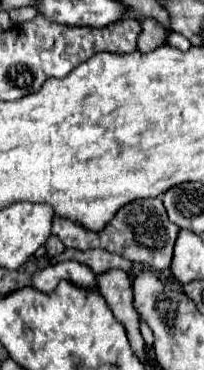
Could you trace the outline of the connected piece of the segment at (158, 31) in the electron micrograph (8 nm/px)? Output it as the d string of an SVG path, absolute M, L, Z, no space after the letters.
M145 18L145 20L143 20L143 32L141 32L139 40L137 40L137 48L139 48L141 52L155 50L155 48L159 48L161 44L165 44L167 34L169 34L169 30L167 30L163 24L159 24L157 20Z

